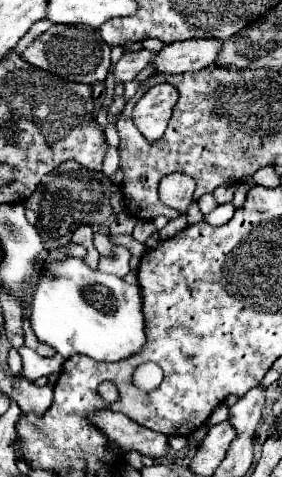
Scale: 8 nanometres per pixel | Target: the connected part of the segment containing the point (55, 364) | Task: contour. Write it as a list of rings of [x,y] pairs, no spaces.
[[[22,346],[18,352],[20,352],[22,360],[24,360],[24,372],[22,374],[28,380],[36,380],[40,376],[50,376],[54,372],[60,372],[60,368],[64,364],[64,358],[58,356],[58,354],[54,354],[52,358],[44,358],[44,356],[36,354],[34,350],[30,350],[26,346]]]

